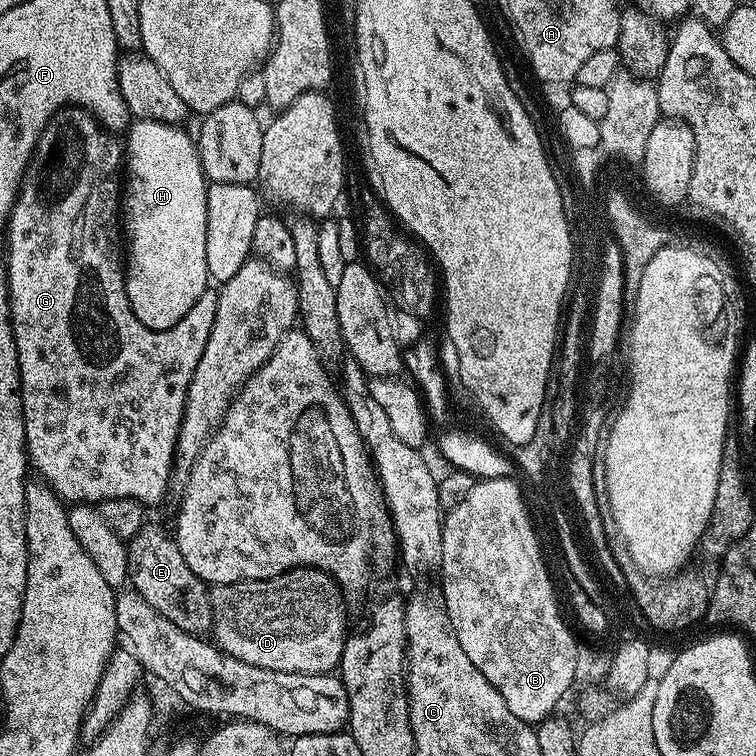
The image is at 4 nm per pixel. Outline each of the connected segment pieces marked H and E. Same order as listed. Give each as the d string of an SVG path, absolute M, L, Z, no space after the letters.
M136 120L127 129L128 144L126 140L126 179L122 184L122 232L126 237L126 294L138 322L150 326L161 332L172 328L187 314L190 306L198 302L198 298L210 288L210 277L206 266L206 194L208 193L209 181L204 175L200 165L200 154L197 145L184 133L183 127L174 124L163 124L153 120Z
M152 522L145 523L144 528L138 530L134 539L127 541L128 550L128 579L130 586L162 618L170 618L174 626L186 630L192 636L204 636L214 628L214 600L210 595L209 585L199 580L186 566L186 558L182 558L182 550L178 550L175 539L168 536Z

